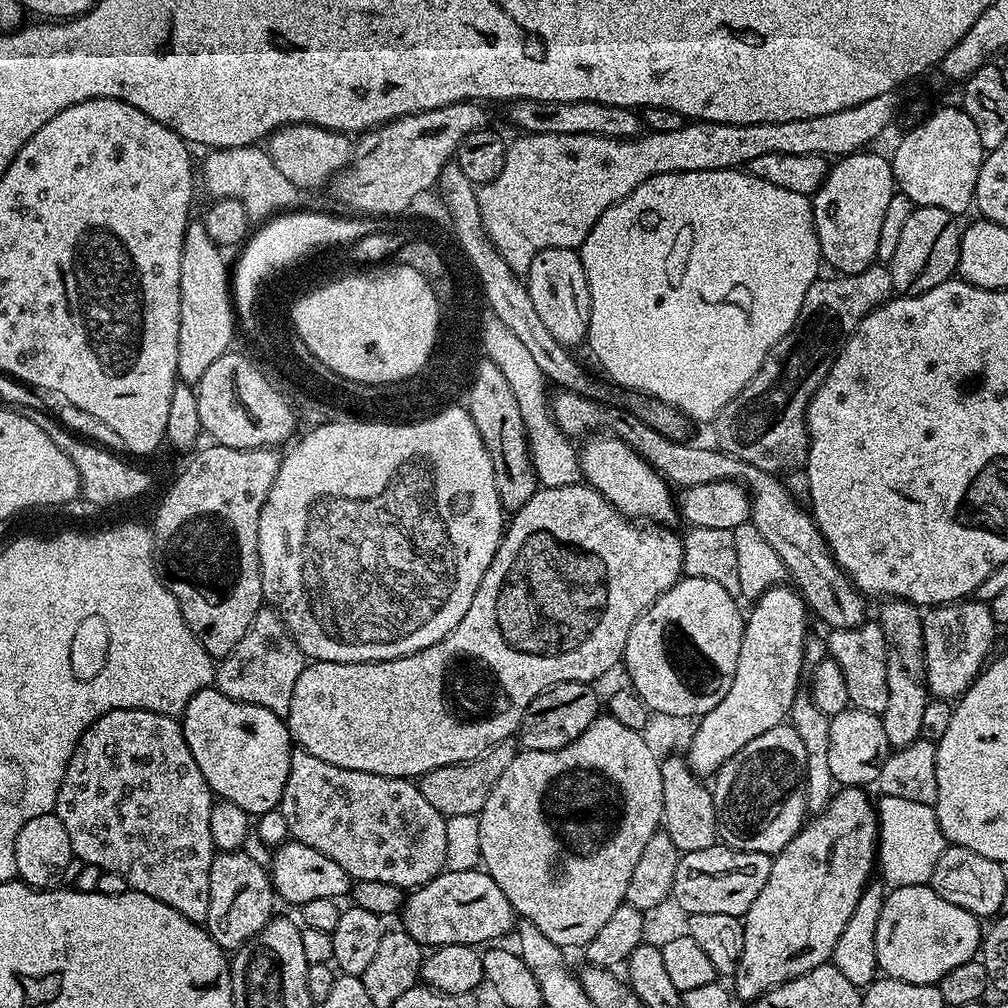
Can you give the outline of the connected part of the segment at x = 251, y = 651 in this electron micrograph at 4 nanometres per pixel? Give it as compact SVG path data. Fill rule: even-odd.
M261 606L258 614L254 614L254 622L250 622L250 630L242 634L242 642L238 642L238 646L216 664L214 684L222 694L238 702L262 706L284 718L290 710L290 698L294 698L298 674L302 674L305 666L304 652L288 633L279 612Z

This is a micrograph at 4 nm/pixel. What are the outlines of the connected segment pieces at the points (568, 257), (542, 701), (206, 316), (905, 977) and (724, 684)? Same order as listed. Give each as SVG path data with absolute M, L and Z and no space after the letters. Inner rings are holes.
M547 248L534 254L526 273L529 296L534 310L542 318L543 325L550 330L560 344L573 346L585 339L590 326L590 286L586 270L575 248Z
M591 683L556 684L548 688L530 706L526 706L526 714L520 723L518 740L525 749L558 750L570 742L574 742L590 726L602 712L602 700L596 697Z
M203 222L189 223L186 238L182 242L182 278L180 279L180 321L178 322L178 370L177 377L183 383L195 386L206 374L206 369L222 354L226 354L233 347L232 339L238 333L238 316L234 311L232 286L230 283L230 264L224 261L221 245L206 234Z
M928 884L891 889L884 897L875 930L877 969L889 979L935 984L957 966L977 957L983 941L979 917L954 906Z
M684 576L677 584L670 586L670 590L666 590L666 594L662 594L655 600L648 609L640 615L634 622L634 626L630 630L630 638L626 638L626 650L624 651L624 659L622 668L628 671L627 683L633 692L637 692L640 701L647 706L652 712L661 712L662 714L672 714L674 716L687 716L689 718L699 718L705 716L710 710L714 710L714 706L718 706L718 702L722 702L722 698L726 698L726 690L730 690L730 686L734 682L734 674L738 670L738 654L742 650L742 634L744 633L745 613L740 613L737 597L731 596L714 581L708 581L706 578Z

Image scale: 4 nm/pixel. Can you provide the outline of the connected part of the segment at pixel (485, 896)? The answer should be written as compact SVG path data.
M476 866L470 870L439 872L429 884L409 891L402 905L403 916L403 931L409 932L421 946L488 946L493 942L503 941L500 939L515 929L518 919L506 894L502 894L498 882L494 882L494 878L490 878L488 872Z

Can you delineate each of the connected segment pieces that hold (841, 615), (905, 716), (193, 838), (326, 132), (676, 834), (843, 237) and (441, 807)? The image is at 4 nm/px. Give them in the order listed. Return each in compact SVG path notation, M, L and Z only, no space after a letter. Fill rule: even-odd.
M560 390L551 397L550 403L552 420L567 437L577 438L576 436L580 436L579 438L584 438L589 434L608 433L618 437L619 440L625 440L654 471L660 473L668 481L669 485L677 486L676 484L680 484L679 487L685 489L690 486L702 486L715 480L735 480L743 484L744 490L748 494L748 500L752 503L751 524L757 528L758 532L762 534L762 538L770 544L771 549L774 550L774 553L778 554L778 558L785 564L787 575L790 577L796 591L804 599L809 613L815 619L817 616L822 623L829 624L827 627L832 630L837 628L856 628L858 625L865 623L865 597L860 589L852 583L847 572L838 566L838 562L832 557L832 551L828 549L827 542L824 541L824 535L818 530L818 526L813 522L811 515L805 509L803 512L792 501L792 496L788 493L787 486L780 481L783 479L777 473L758 470L758 466L750 466L750 462L742 462L742 458L732 456L716 446L713 446L713 448L699 448L698 445L692 444L693 442L673 442L664 437L658 430L644 423L643 420L631 411L625 410L623 407L621 407L622 409L607 408L609 406L607 403L592 400L580 393Z
M888 598L880 608L878 623L888 643L886 658L886 710L879 713L882 726L886 730L886 742L889 749L905 748L922 736L922 714L930 699L928 684L924 681L924 620L920 617L921 609L908 600Z
M119 708L102 714L82 734L70 762L66 766L66 774L62 786L58 790L54 813L62 820L66 831L70 834L70 846L73 857L84 864L93 864L104 872L113 872L125 880L127 887L134 892L141 892L150 898L158 898L158 902L166 902L178 914L190 918L195 924L203 925L210 910L210 866L214 849L210 838L210 810L214 803L214 794L208 789L206 778L202 778L202 770L198 770L198 762L194 762L194 754L190 754L190 746L186 746L184 729L181 721L175 716L158 714L150 710L137 708Z
M286 124L266 141L266 151L274 166L289 182L301 190L320 188L352 163L354 144L343 132L335 132L317 124Z
M681 755L663 757L660 769L663 786L663 831L670 836L675 848L682 854L712 848L719 836L711 789L692 771Z
M876 150L839 157L829 167L818 191L810 197L823 263L845 276L858 274L877 263L878 237L894 191L891 159L872 151Z
M509 738L498 742L489 752L483 752L477 760L467 760L465 764L451 764L438 766L430 770L425 776L419 777L418 787L422 798L434 806L445 818L449 816L475 816L486 806L486 798L490 798L490 790L494 790L494 782L502 778L506 766L514 762L518 744Z

